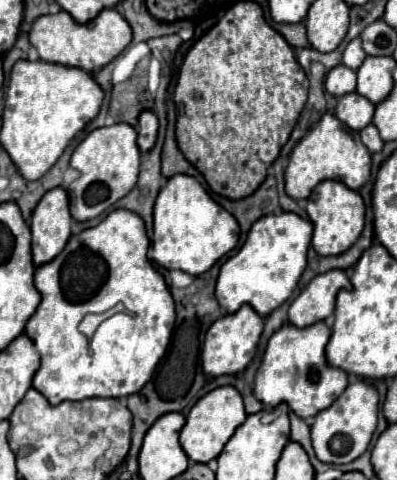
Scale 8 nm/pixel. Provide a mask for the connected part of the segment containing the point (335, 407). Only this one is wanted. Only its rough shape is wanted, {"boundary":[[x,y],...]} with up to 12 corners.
{"boundary":[[363,379],[323,409],[311,441],[323,463],[365,453],[379,393]]}

